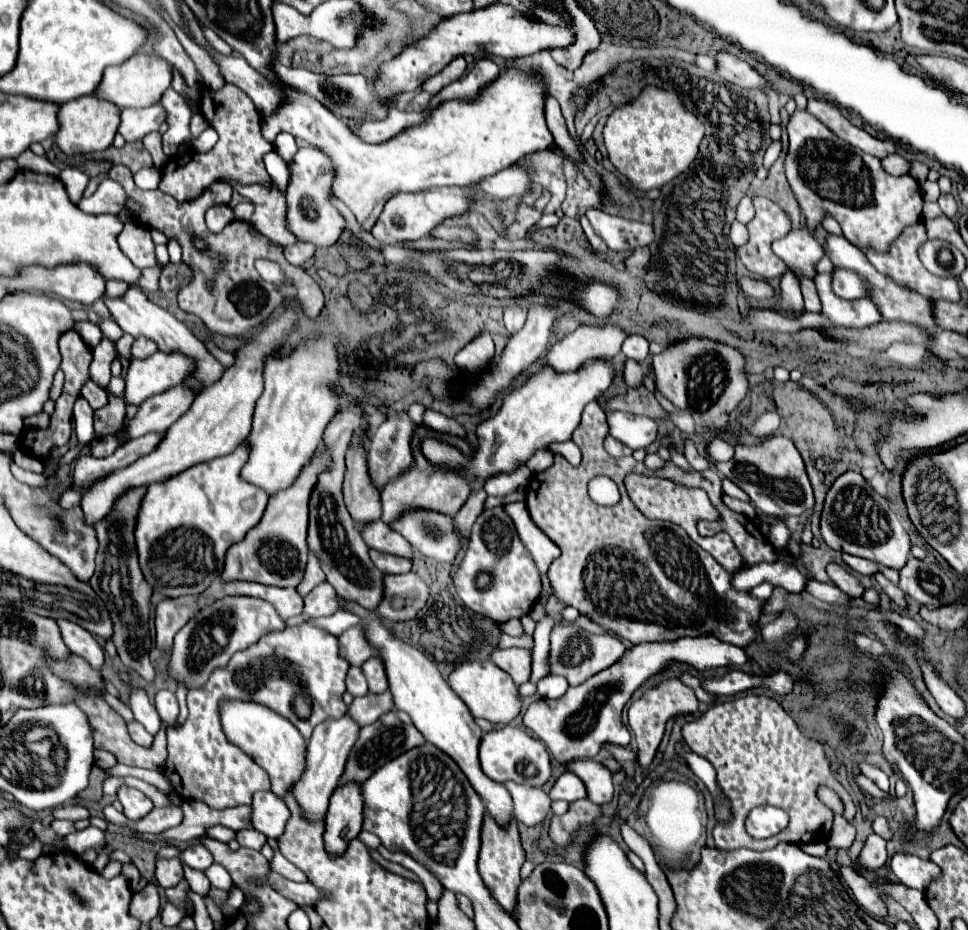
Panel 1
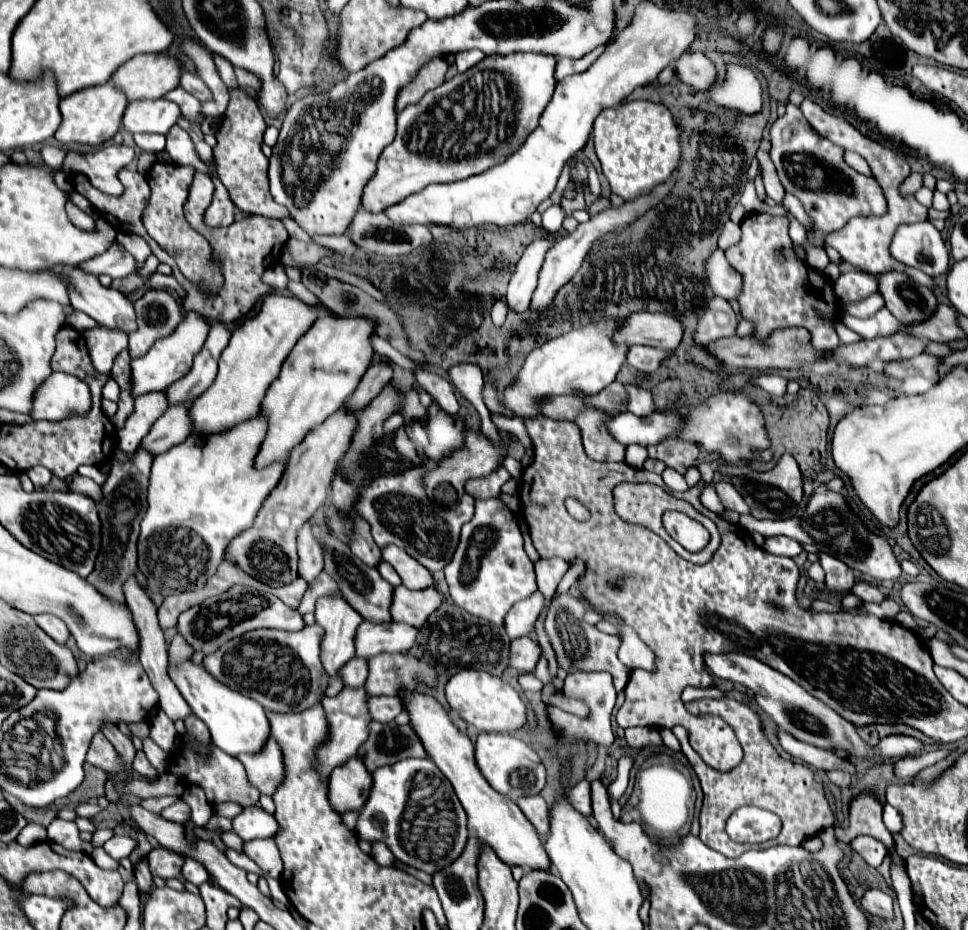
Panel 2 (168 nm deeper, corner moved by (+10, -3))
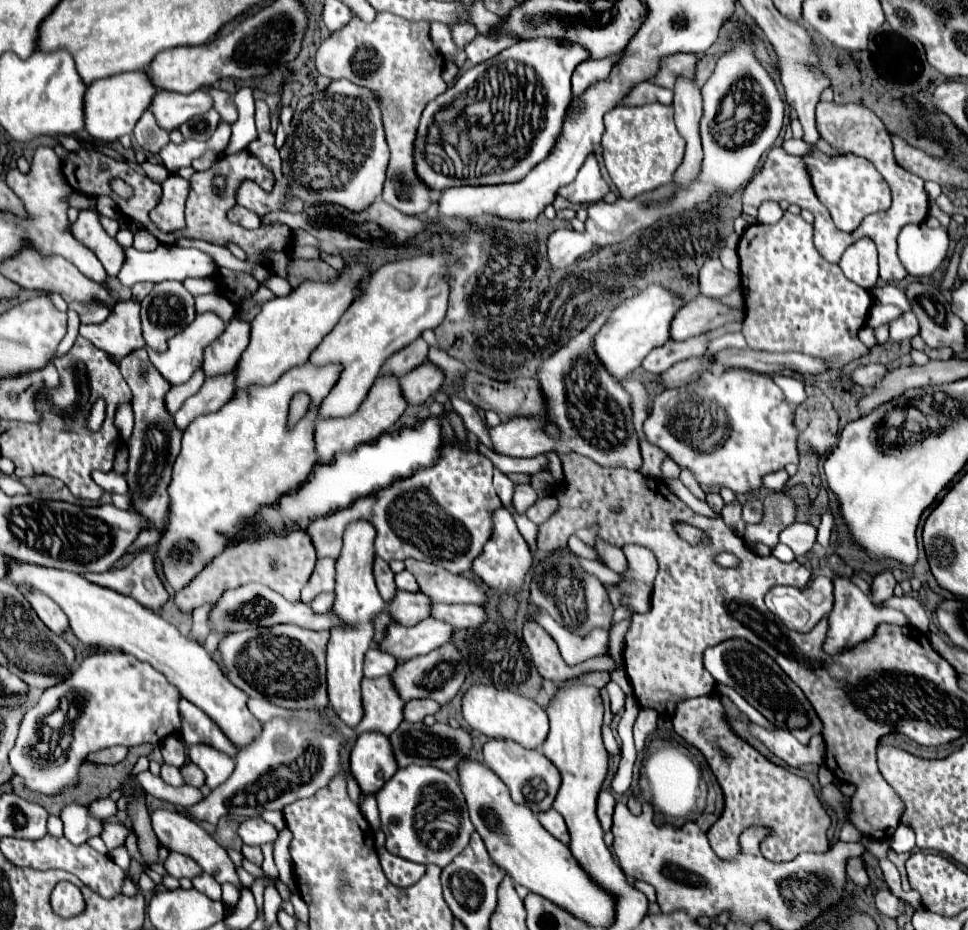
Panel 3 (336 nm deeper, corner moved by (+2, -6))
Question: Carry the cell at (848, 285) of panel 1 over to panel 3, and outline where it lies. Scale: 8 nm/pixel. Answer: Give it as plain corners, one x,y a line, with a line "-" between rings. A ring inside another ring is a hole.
924,223
906,225
898,235
898,257
908,275
932,277
948,257
946,227
930,229

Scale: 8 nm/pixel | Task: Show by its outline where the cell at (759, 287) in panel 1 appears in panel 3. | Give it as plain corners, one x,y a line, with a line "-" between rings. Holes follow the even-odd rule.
718,257
706,259
706,263
700,269
698,279
700,279
700,293
714,299
724,297
740,287
740,275
724,269

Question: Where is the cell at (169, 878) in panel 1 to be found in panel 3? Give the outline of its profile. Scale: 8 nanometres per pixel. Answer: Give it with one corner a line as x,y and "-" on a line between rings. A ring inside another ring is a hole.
174,851
168,855
168,859
162,865
164,865
166,873
172,875
172,877
176,877
176,879
182,879
182,877
192,879
198,873
202,873
202,869
190,857
180,855
180,853
174,853

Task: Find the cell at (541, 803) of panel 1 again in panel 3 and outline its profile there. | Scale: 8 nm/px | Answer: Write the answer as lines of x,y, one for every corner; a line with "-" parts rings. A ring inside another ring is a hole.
548,809
546,813
538,813
538,821
546,827
548,833
552,833
558,841
562,843
568,843
568,829
564,825
564,819
562,815
556,811
556,809

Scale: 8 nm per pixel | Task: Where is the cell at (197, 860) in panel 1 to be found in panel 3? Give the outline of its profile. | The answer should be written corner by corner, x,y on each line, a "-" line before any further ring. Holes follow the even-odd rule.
200,873
198,877
192,879
192,883
194,883
194,889
208,895
210,899
220,899
220,885
214,881
214,877
210,877
206,873

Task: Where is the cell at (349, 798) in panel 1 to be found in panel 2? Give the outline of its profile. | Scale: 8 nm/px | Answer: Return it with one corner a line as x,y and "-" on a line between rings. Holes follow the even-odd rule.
358,756
336,766
330,774
330,804
344,814
346,810
360,810
372,790
372,774

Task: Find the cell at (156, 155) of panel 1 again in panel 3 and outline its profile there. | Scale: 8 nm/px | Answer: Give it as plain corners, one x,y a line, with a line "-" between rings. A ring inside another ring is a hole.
146,111
146,113
138,119
136,129
134,129
134,137
136,137
138,145
140,145
142,149
146,149
148,153
152,153
152,155
158,155
160,149
170,143
168,133
156,125
156,121
154,121
154,117
152,117
150,111

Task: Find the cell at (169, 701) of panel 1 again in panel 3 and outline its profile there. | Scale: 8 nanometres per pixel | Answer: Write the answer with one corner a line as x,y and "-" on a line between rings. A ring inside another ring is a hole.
172,735
172,737
166,737
162,743
162,757
166,763
174,765
174,767
182,767
184,761
186,761
186,751
184,751
184,741
180,735

